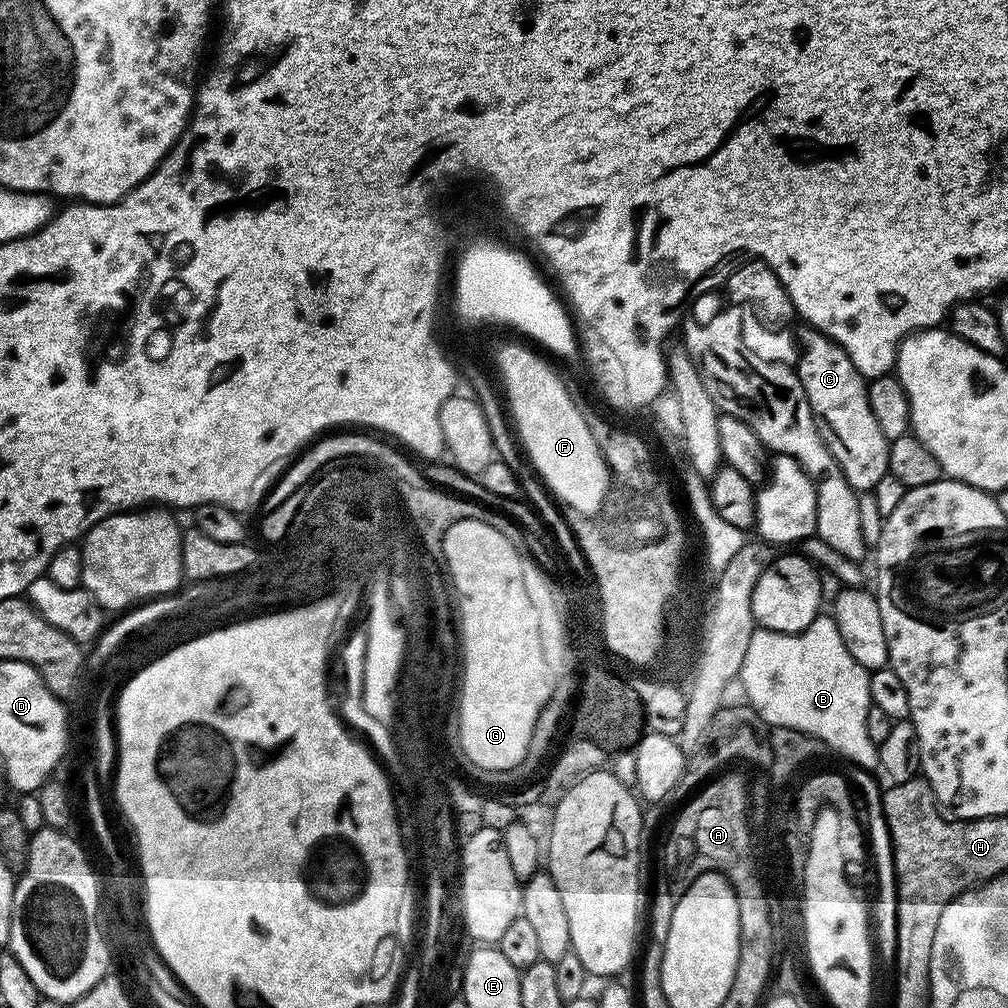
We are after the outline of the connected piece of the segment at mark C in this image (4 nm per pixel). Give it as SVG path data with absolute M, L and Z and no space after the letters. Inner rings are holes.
M801 327L798 340L802 347L794 364L796 377L802 382L802 390L810 402L816 429L826 442L830 454L838 462L840 473L850 482L857 493L871 493L876 483L888 471L888 445L890 441L882 434L870 410L866 378L854 366L839 344L823 336L815 328Z

